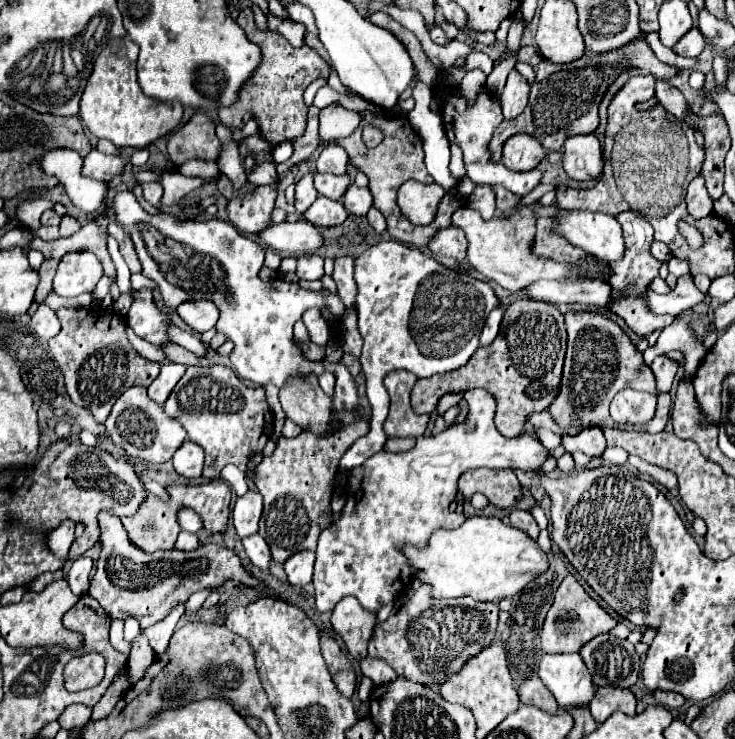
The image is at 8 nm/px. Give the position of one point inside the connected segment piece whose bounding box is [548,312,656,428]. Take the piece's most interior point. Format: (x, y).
(600, 361)

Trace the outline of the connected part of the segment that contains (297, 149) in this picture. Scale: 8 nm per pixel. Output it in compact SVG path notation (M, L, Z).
M310 106L306 130L304 130L304 134L302 134L300 138L292 140L294 154L292 154L292 158L290 158L290 160L286 160L286 162L282 162L282 164L278 164L278 166L276 166L278 174L288 172L288 170L290 170L292 166L296 166L298 162L302 162L302 160L310 158L310 156L312 156L312 152L316 150L316 146L318 146L318 112L320 112L320 110L318 110L316 106Z

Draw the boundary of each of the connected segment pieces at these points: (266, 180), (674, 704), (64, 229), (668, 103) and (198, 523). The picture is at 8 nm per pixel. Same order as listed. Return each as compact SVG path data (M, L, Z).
M262 162L250 174L248 180L255 186L272 184L278 180L278 175L274 170L274 166L272 166L272 162Z
M654 690L654 698L658 700L660 706L664 708L680 708L684 704L684 696L676 692L664 692L664 690Z
M64 216L62 218L62 222L60 222L60 236L72 236L72 234L76 234L80 230L80 224L78 224L78 220L76 218L72 218L72 216Z
M656 82L654 90L656 90L656 98L660 100L660 104L662 104L670 114L674 114L676 118L682 118L688 110L692 110L690 104L686 102L686 98L682 96L682 92L680 92L678 88L670 86L668 82Z
M184 508L178 513L178 522L181 526L181 530L190 533L197 533L204 528L202 518L190 508Z

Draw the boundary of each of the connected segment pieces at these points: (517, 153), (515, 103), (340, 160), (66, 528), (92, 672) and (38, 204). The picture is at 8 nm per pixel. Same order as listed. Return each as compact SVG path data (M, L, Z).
M528 134L510 136L504 144L502 164L516 172L534 170L546 158L546 150Z
M512 70L508 76L508 82L500 94L500 104L502 104L506 120L516 118L526 108L528 94L530 94L528 80L522 74L518 74L516 70Z
M336 144L326 146L316 162L318 172L330 172L330 174L346 174L346 166L348 166L348 154L344 152L344 148Z
M64 522L60 524L60 528L56 528L56 532L48 534L48 546L52 548L52 554L58 558L64 558L70 550L74 542L74 524L72 522Z
M96 652L75 657L74 672L64 676L66 690L80 692L80 690L88 690L88 688L100 684L100 680L104 678L104 668L106 668L106 660Z
M24 198L20 204L18 204L18 218L20 222L24 222L24 226L28 228L40 228L40 216L44 210L48 208L54 208L54 202L48 200L48 198Z

